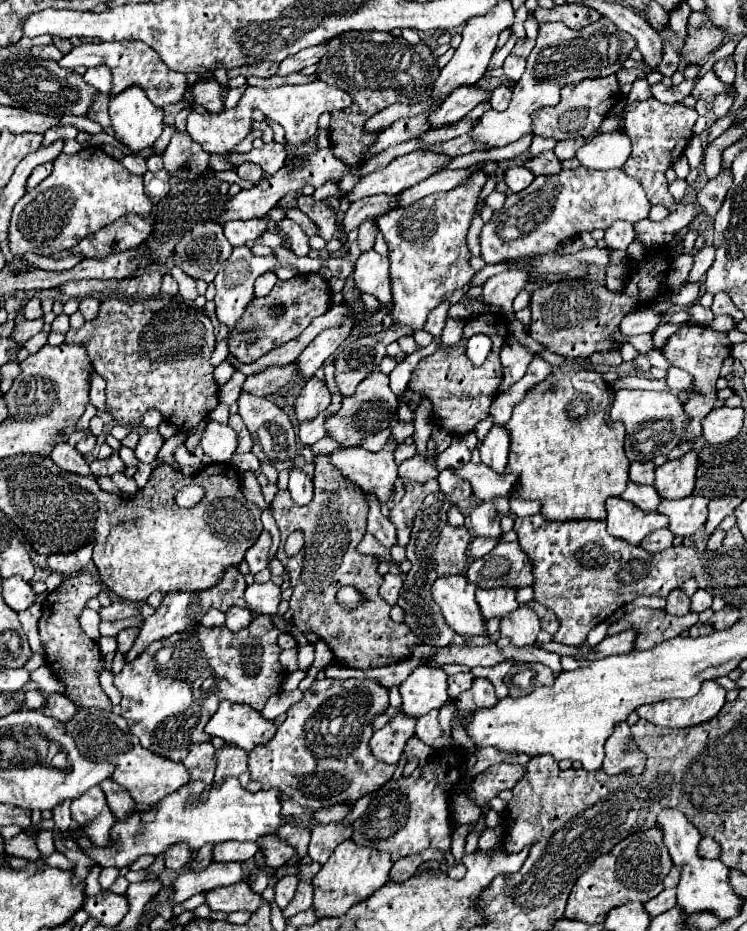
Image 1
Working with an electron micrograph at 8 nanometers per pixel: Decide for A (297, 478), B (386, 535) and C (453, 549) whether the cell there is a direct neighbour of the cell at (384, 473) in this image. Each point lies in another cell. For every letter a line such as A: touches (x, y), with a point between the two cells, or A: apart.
A: apart
B: touches (375, 495)
C: apart

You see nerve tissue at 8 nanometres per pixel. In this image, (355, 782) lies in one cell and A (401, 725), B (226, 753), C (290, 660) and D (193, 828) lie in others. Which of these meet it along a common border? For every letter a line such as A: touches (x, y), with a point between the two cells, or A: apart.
A: touches (374, 755)
B: touches (247, 765)
C: apart
D: touches (280, 801)

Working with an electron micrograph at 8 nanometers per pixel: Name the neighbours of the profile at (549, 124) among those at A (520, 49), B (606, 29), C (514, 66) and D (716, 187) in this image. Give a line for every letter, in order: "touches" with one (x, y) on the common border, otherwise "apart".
A: apart
B: touches (559, 95)
C: apart
D: apart

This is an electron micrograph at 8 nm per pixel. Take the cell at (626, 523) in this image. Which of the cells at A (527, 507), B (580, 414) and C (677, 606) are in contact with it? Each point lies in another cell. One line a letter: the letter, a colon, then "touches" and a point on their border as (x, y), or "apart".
A: apart
B: touches (605, 506)
C: apart

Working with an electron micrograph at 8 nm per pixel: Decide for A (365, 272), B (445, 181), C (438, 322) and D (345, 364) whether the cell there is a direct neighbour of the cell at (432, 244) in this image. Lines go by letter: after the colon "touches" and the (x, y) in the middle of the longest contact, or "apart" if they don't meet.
A: touches (389, 279)
B: touches (437, 192)
C: touches (429, 312)
D: touches (405, 326)

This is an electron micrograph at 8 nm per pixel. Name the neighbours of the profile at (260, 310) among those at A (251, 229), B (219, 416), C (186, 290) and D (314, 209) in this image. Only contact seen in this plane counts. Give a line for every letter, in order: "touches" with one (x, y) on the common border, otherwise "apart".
A: apart
B: apart
C: apart
D: apart

